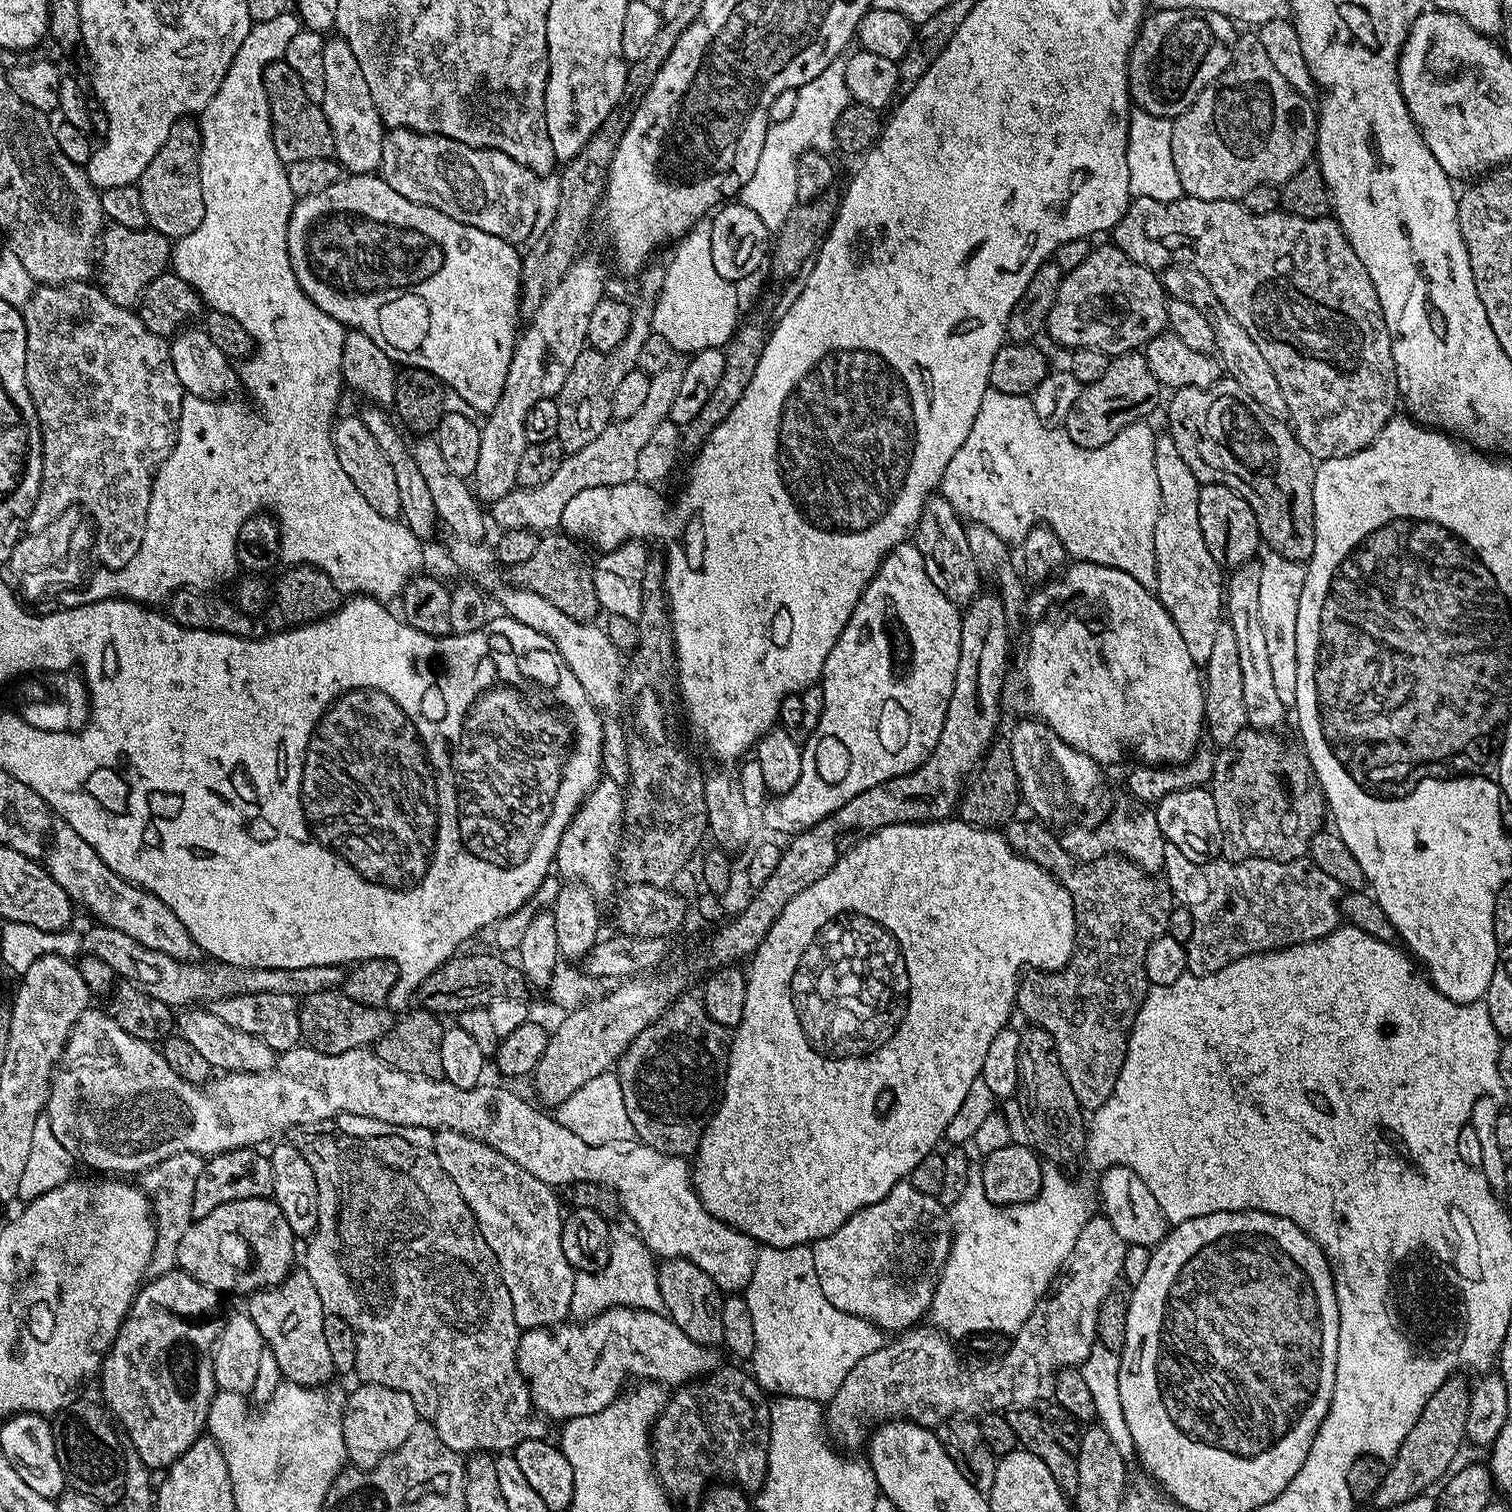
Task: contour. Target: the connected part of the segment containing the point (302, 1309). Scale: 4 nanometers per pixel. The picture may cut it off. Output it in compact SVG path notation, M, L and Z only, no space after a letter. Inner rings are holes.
M292 1270L278 1284L267 1288L258 1288L247 1297L248 1309L246 1315L251 1327L258 1333L259 1339L266 1345L267 1351L272 1352L276 1359L279 1371L288 1377L293 1383L314 1384L314 1381L322 1379L329 1373L333 1373L329 1347L326 1346L325 1335L322 1334L322 1324L325 1310L314 1284L310 1280L310 1274L304 1270Z

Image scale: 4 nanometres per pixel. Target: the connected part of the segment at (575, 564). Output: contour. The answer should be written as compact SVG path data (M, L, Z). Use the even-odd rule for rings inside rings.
M548 534L538 542L538 550L534 550L526 562L515 565L514 572L521 585L540 593L547 600L553 601L559 609L575 617L576 620L587 621L598 612L596 592L592 589L589 573L584 572L584 556L580 553L581 545L571 536Z

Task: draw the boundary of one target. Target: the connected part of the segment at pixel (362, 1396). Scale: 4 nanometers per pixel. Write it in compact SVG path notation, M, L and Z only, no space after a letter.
M361 1383L342 1404L342 1438L348 1455L347 1463L354 1468L378 1466L392 1452L397 1452L410 1438L418 1419L418 1405L402 1390L390 1386Z

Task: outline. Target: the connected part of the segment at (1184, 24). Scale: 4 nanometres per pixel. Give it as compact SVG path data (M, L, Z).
M1206 8L1159 9L1149 15L1136 34L1132 55L1128 57L1128 90L1135 107L1155 116L1175 118L1181 116L1232 64L1238 28L1228 17Z

